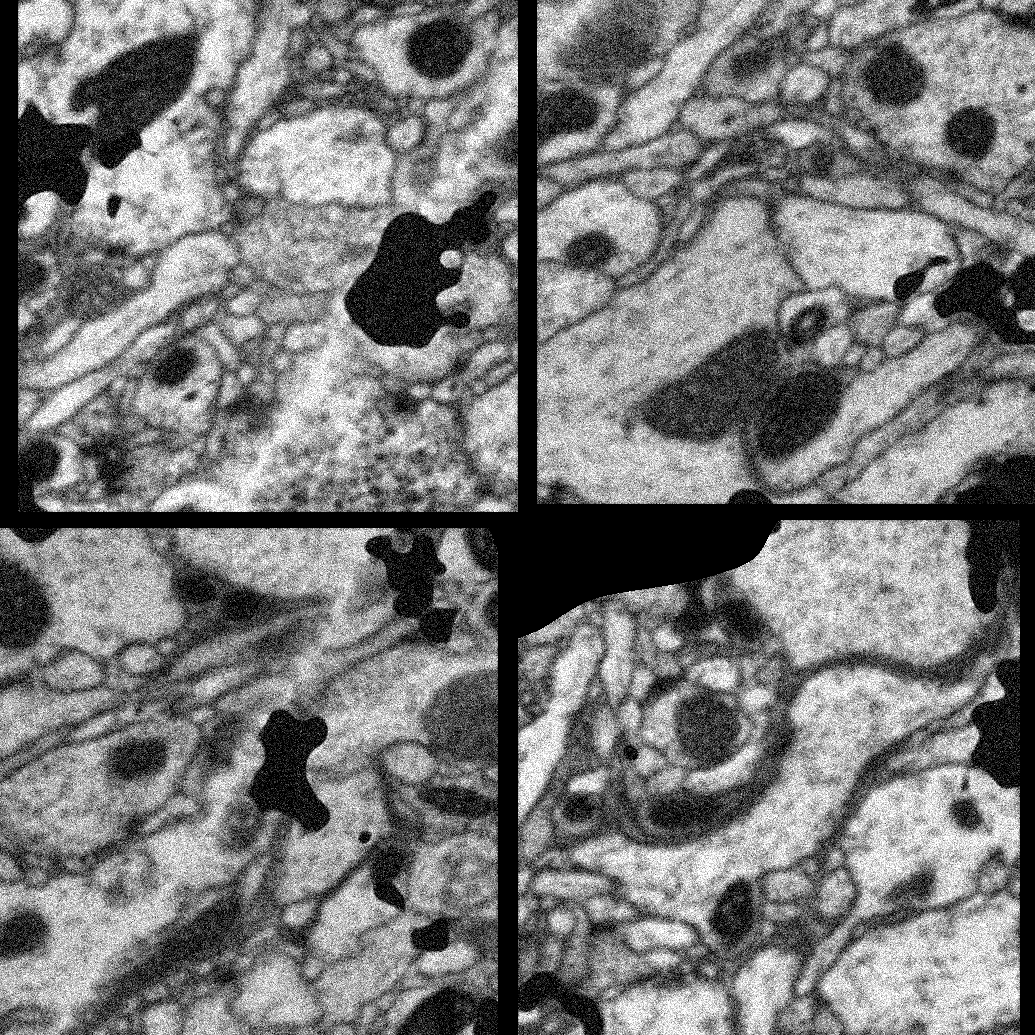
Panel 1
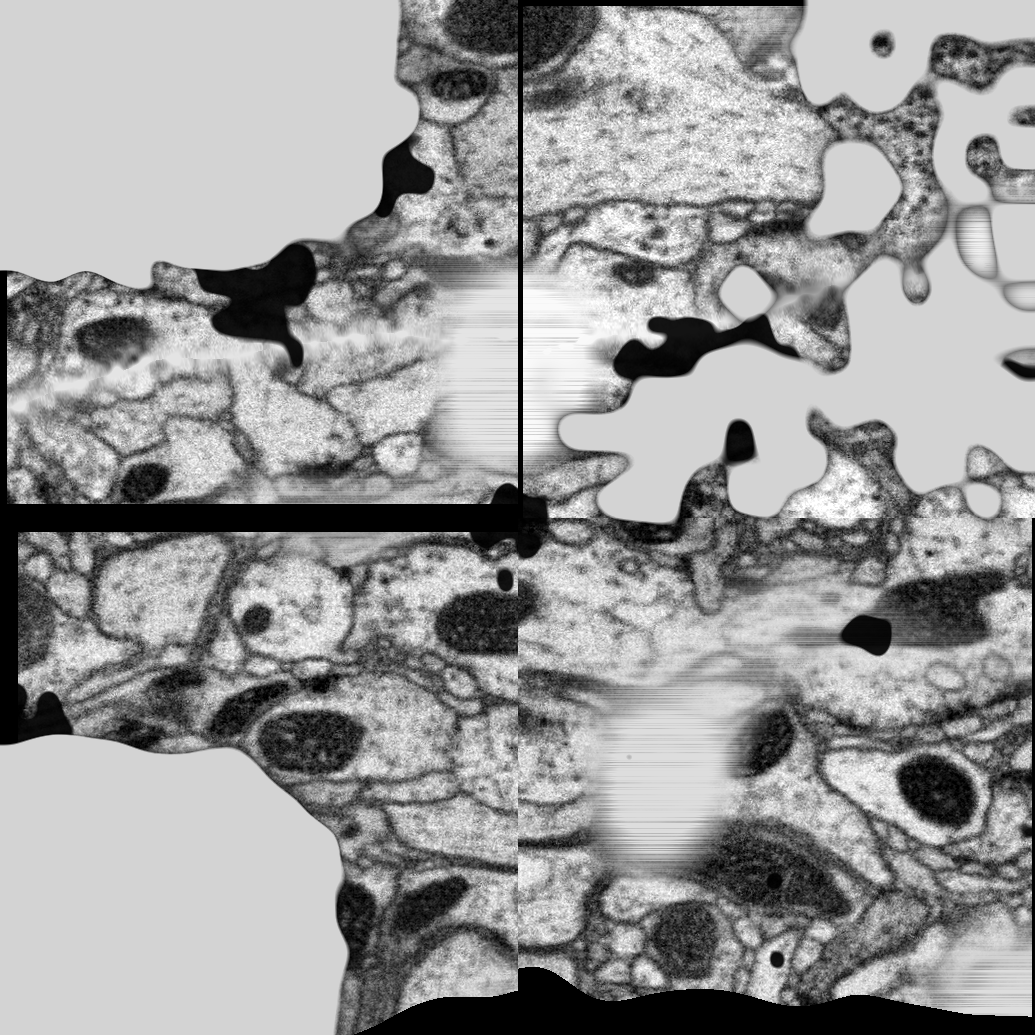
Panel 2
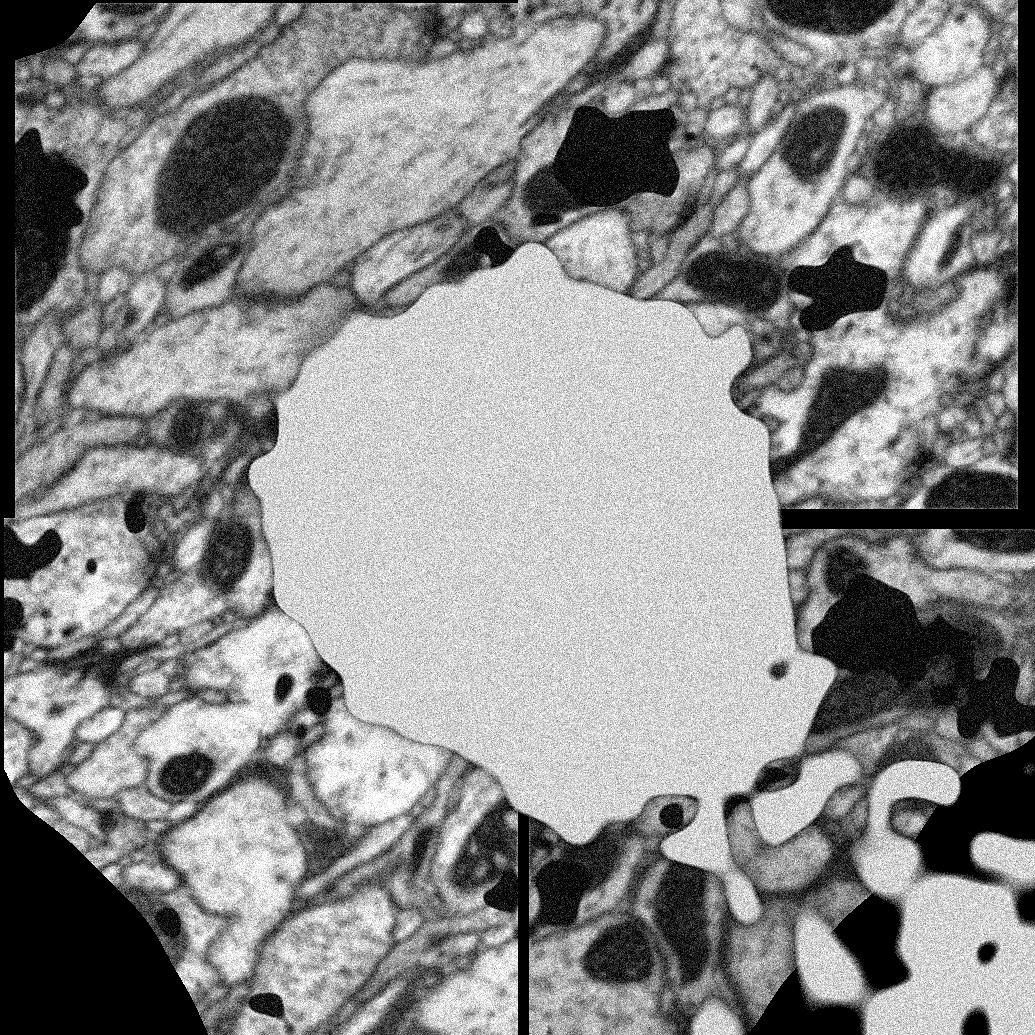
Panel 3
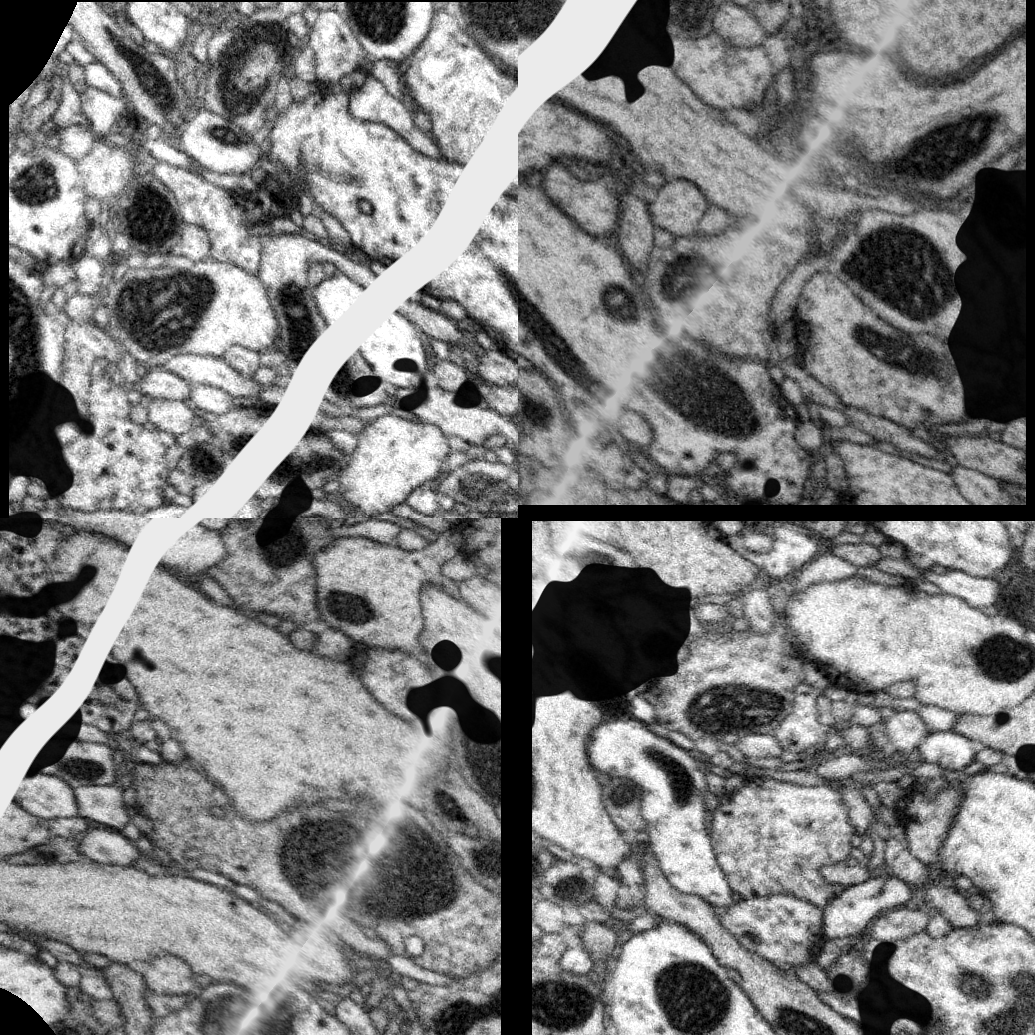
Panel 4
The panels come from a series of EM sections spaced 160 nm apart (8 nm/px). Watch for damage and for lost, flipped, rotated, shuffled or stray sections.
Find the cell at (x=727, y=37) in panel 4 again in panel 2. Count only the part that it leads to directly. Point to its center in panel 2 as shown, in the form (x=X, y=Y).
(x=624, y=940)

